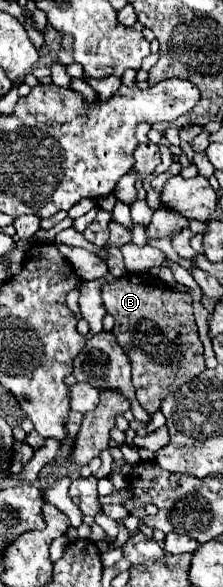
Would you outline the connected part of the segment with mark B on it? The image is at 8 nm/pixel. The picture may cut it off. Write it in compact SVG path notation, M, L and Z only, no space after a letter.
M126 274L106 284L102 298L108 314L116 318L112 332L132 362L136 400L148 414L154 414L166 396L206 368L190 294L174 292L150 274Z

